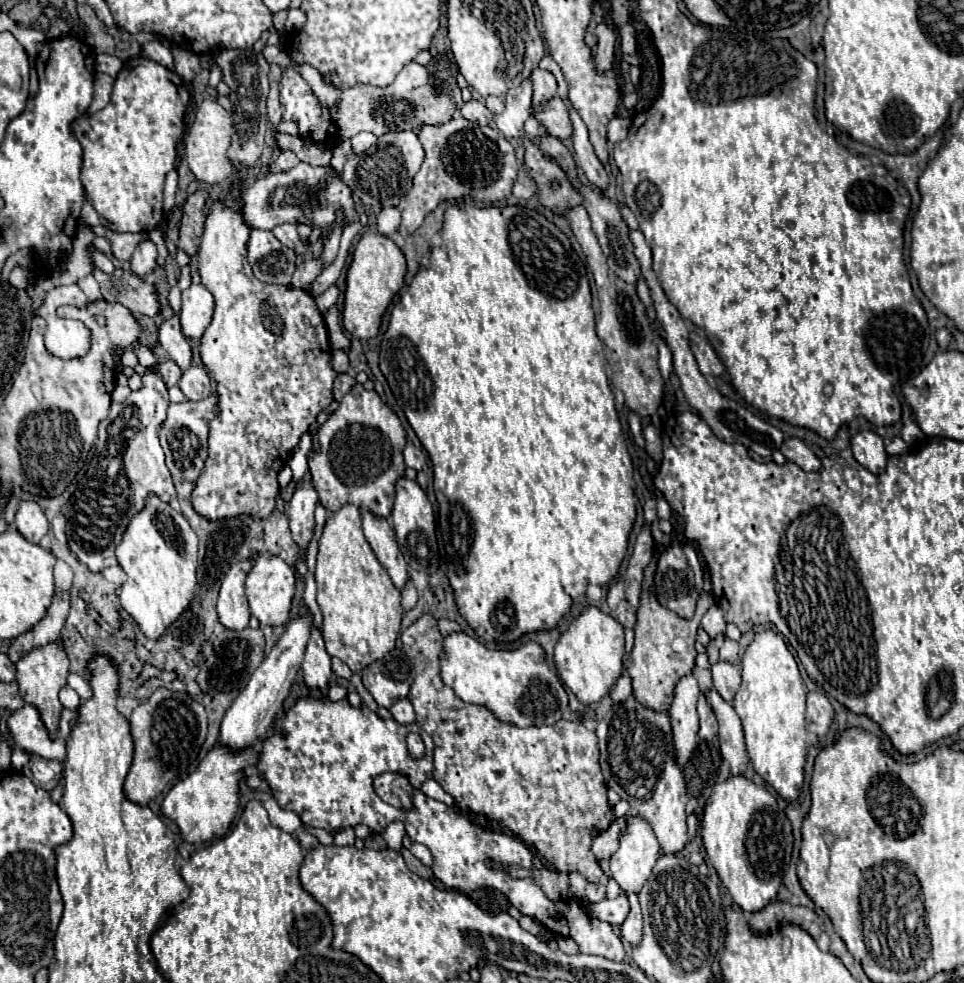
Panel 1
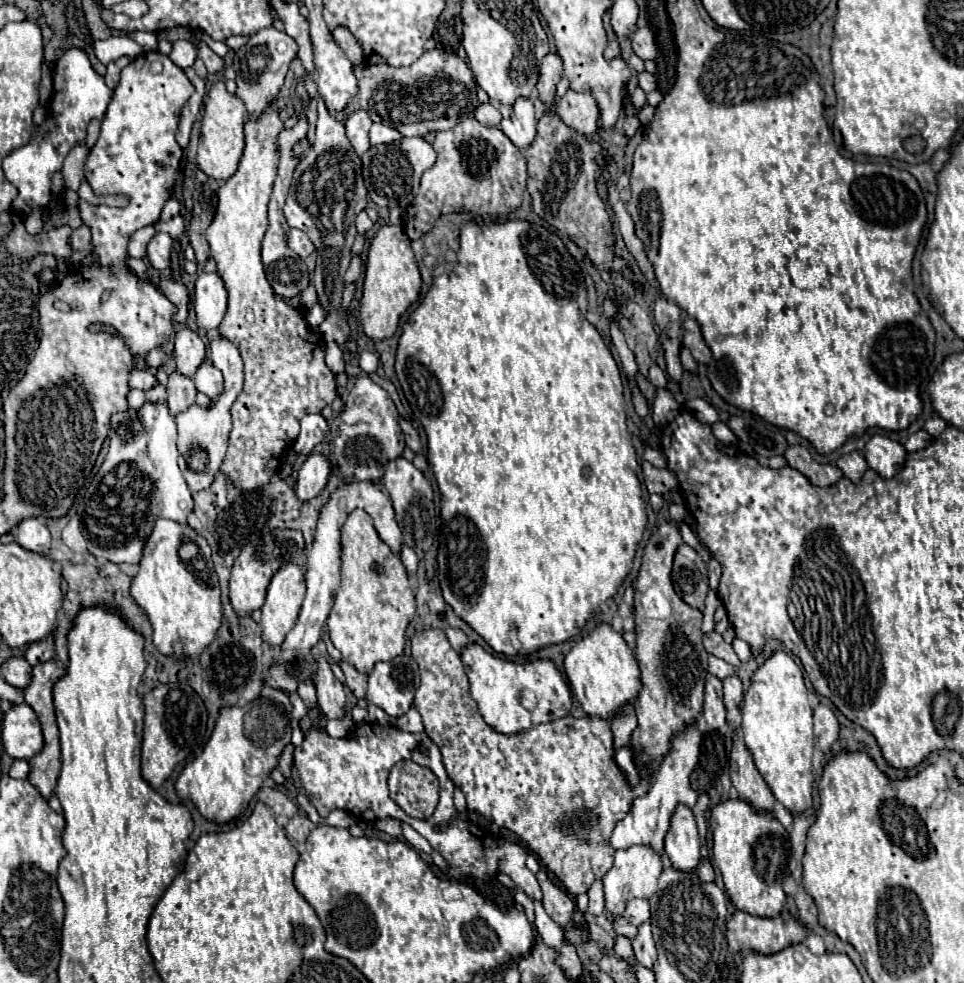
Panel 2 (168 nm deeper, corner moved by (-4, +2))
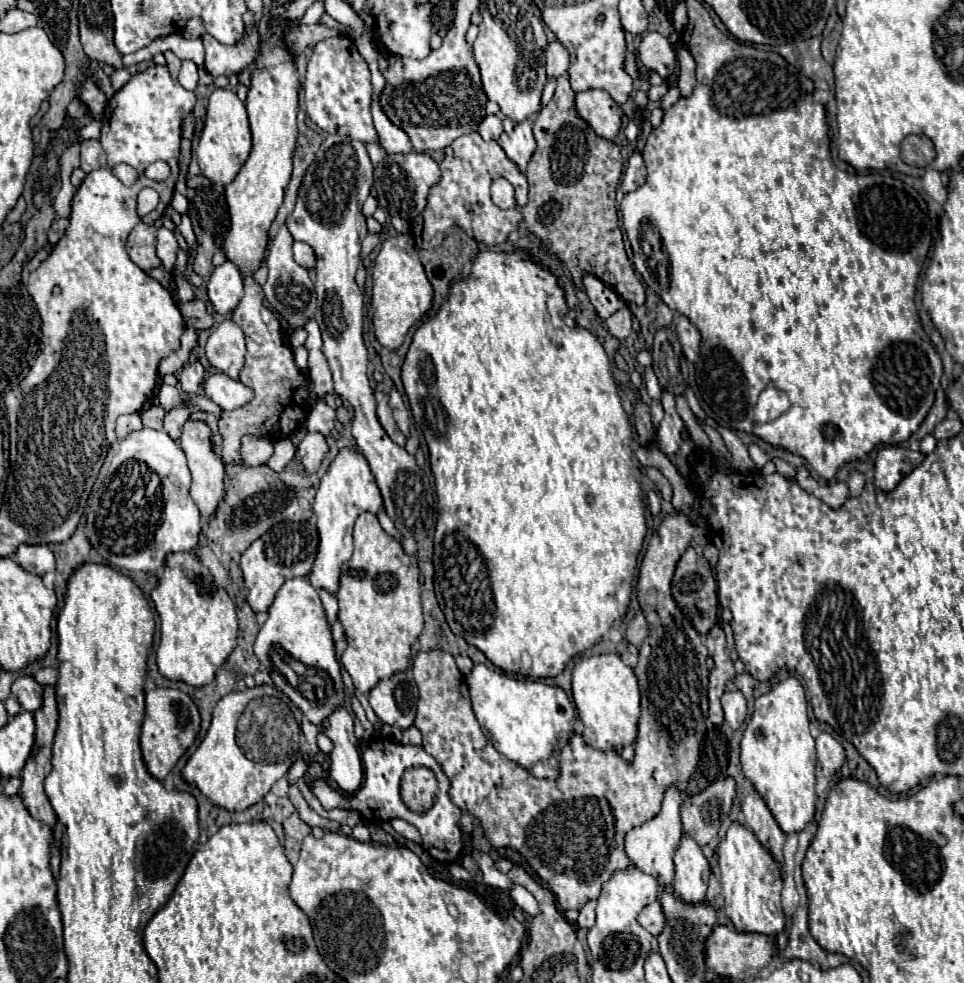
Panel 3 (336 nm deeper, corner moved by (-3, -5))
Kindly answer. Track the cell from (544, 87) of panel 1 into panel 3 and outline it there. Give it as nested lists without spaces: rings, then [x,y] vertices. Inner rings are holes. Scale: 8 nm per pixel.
[[[560,42],[548,44],[546,52],[546,76],[548,78],[558,78],[568,70],[568,52]]]

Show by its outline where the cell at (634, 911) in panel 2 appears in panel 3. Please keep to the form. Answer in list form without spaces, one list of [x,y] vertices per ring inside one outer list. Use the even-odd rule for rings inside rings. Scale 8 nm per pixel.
[[[660,902],[648,904],[640,914],[638,914],[638,922],[642,928],[646,928],[650,934],[658,936],[662,926],[664,926],[664,916],[662,916],[662,908]]]

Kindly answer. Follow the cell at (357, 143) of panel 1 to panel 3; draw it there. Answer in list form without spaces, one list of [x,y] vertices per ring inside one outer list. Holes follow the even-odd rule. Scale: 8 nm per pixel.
[[[382,91],[374,102],[374,108],[372,108],[372,118],[374,118],[374,126],[376,126],[376,134],[378,134],[380,146],[382,146],[386,152],[410,152],[410,150],[412,150],[412,144],[410,144],[408,134],[406,134],[404,130],[396,128],[396,126],[386,118],[386,114],[380,110],[381,96]]]

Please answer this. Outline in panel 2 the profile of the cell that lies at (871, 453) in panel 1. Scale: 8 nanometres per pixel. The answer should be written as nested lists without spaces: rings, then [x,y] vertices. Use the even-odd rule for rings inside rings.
[[[873,435],[865,445],[867,465],[877,471],[883,479],[893,479],[905,465],[907,451],[899,441],[893,441],[883,435]]]

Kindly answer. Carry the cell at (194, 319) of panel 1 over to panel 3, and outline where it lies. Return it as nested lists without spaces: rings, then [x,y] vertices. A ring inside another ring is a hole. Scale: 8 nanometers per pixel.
[[[224,262],[222,266],[214,268],[206,286],[208,300],[216,314],[230,314],[244,296],[242,276],[232,262]]]

